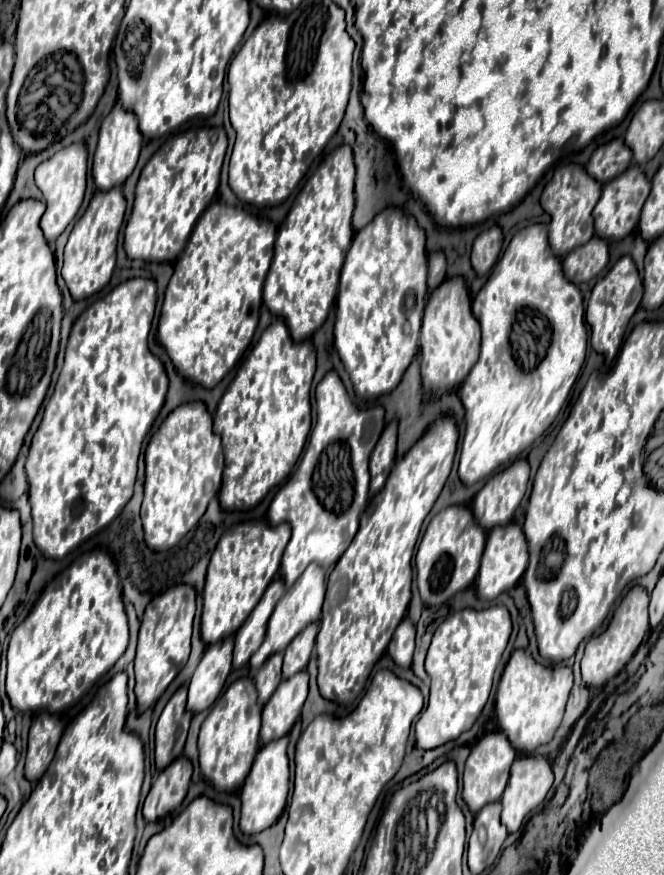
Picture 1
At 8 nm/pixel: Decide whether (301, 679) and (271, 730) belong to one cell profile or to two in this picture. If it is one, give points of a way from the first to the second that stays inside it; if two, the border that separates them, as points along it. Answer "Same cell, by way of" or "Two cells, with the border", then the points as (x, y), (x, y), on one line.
Same cell, by way of (297, 701), (273, 721), (265, 726)

